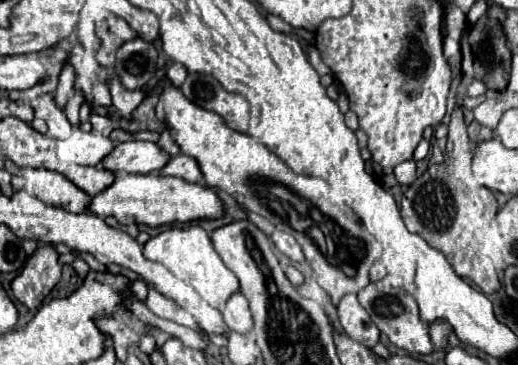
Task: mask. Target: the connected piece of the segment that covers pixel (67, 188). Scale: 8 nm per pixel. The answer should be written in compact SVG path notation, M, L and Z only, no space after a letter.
M28 168L24 174L30 194L40 198L46 204L64 208L68 212L86 212L92 198L74 186L66 176L52 170L32 170Z

